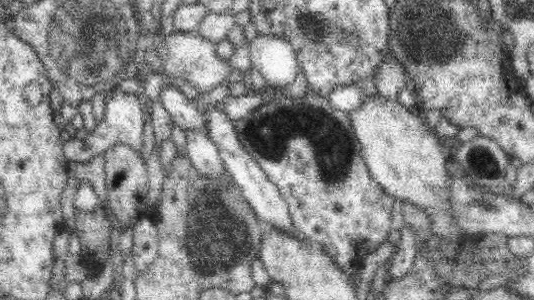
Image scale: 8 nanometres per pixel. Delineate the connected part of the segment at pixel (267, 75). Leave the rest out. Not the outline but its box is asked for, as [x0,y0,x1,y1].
[248,34,299,90]

